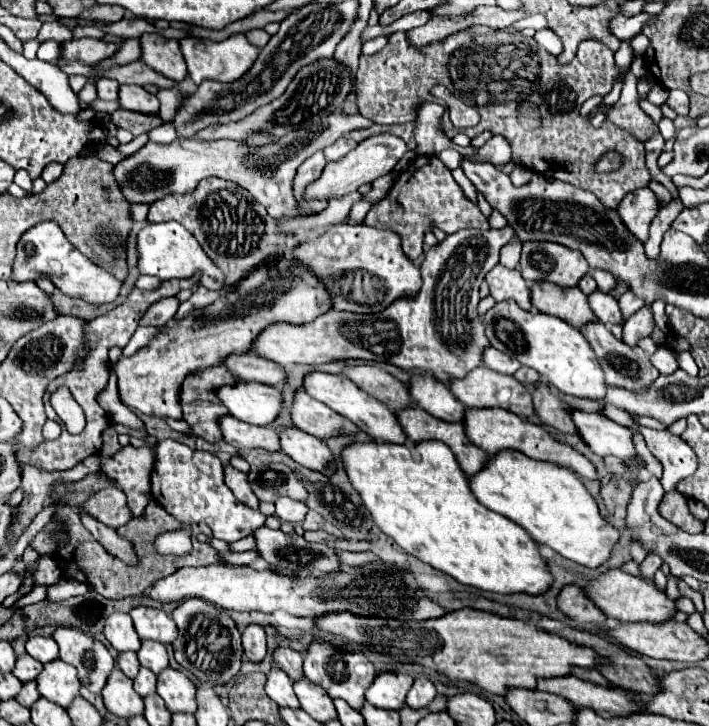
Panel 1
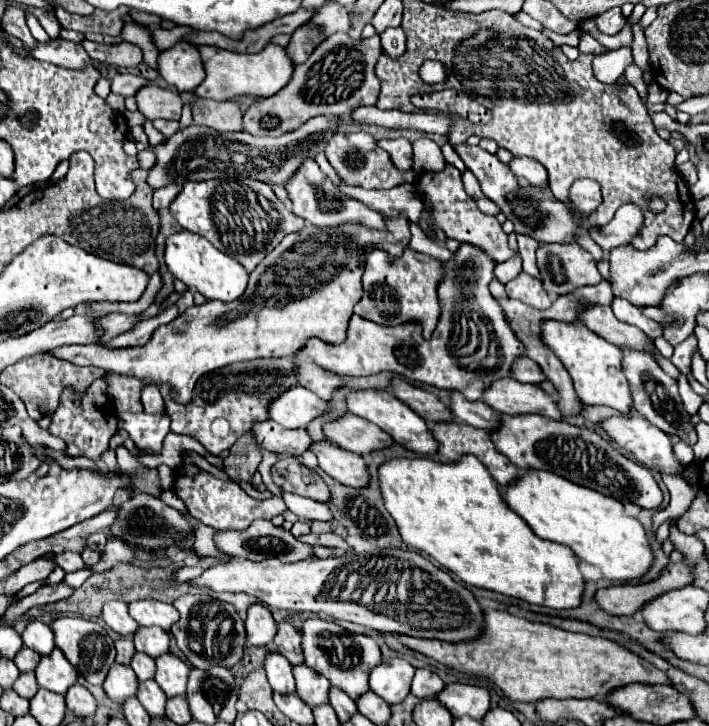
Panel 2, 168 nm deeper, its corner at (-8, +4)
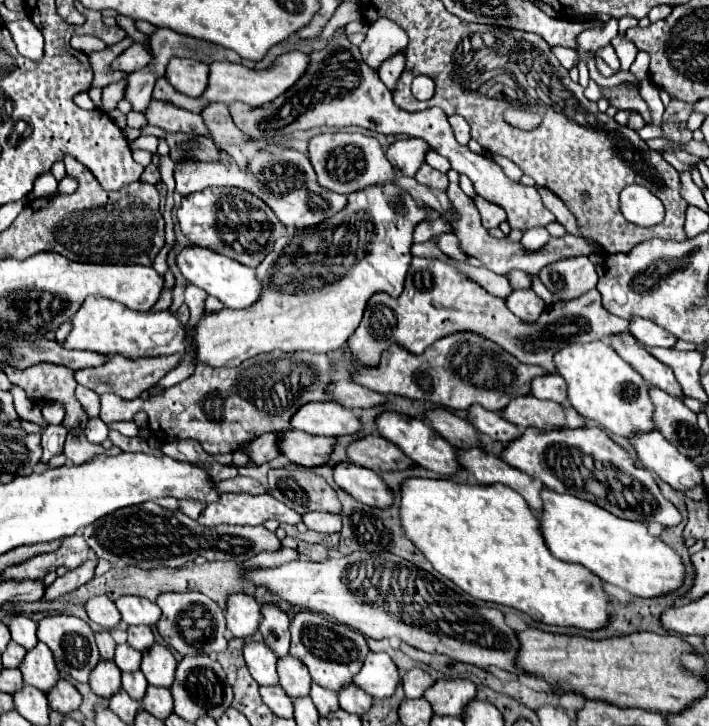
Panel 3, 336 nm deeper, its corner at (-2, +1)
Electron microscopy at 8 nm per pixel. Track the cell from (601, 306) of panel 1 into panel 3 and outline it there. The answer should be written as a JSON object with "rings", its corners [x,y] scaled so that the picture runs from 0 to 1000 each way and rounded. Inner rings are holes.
{"rings":[[[891,435],[886,441],[886,455],[908,474],[908,477],[934,477],[948,479],[953,471],[953,463],[948,463],[942,455],[931,452],[928,446],[920,446],[920,441],[908,441],[903,435]]]}

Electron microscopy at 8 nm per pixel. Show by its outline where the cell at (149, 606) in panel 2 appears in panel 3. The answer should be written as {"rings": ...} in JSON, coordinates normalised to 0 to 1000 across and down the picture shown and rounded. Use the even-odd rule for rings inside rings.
{"rings":[[[172,821],[164,826],[164,837],[172,846],[172,857],[178,857],[181,862],[189,862],[189,860],[217,862],[228,848],[220,829],[212,829],[197,821]]]}

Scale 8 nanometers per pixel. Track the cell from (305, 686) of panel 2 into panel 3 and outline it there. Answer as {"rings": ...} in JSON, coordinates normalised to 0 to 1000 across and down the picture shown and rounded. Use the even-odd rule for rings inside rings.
{"rings":[[[412,904],[395,906],[392,909],[392,931],[395,931],[395,945],[412,964],[434,959],[440,934],[437,934],[434,920],[429,920],[429,915],[423,909],[417,909]]]}

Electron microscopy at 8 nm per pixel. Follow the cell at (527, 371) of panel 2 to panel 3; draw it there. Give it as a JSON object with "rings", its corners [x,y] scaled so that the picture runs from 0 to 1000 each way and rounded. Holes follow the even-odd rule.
{"rings":[[[790,515],[781,518],[756,518],[748,529],[748,543],[762,551],[779,551],[779,554],[798,554],[798,526]]]}

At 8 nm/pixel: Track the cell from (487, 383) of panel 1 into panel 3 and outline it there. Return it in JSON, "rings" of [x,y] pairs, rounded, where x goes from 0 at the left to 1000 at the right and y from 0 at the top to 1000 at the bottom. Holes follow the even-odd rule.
{"rings":[[[731,545],[717,554],[714,562],[705,565],[708,576],[728,584],[733,592],[745,587],[756,590],[818,590],[824,579],[804,556],[779,556],[776,551],[745,545]]]}

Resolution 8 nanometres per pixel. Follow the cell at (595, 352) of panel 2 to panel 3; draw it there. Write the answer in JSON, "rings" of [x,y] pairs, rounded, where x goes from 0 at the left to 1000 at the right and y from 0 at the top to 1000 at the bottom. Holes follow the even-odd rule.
{"rings":[[[849,468],[829,474],[801,474],[781,490],[787,515],[801,529],[801,554],[821,570],[843,584],[849,584],[858,595],[886,603],[894,592],[917,595],[925,592],[920,581],[920,554],[914,551],[911,523],[880,499],[866,479]]]}

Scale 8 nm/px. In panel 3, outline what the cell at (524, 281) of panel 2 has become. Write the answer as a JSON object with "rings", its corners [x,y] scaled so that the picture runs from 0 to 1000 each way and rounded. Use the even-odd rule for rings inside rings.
{"rings":[[[742,397],[742,399],[725,399],[722,408],[714,408],[714,419],[717,424],[731,435],[736,438],[739,444],[753,444],[759,441],[759,435],[767,430],[770,419],[767,413],[762,413],[753,399]]]}

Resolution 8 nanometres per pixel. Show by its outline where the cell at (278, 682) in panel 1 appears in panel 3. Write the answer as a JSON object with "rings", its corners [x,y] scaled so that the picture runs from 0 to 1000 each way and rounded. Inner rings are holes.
{"rings":[[[350,884],[344,890],[344,909],[367,945],[392,945],[392,906],[372,884]]]}

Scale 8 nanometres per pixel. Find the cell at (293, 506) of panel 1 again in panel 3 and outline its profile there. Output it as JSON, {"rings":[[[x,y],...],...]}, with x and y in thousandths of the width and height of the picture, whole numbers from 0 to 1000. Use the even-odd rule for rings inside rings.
{"rings":[[[432,705],[426,708],[426,719],[434,725],[434,730],[446,730],[454,736],[471,736],[480,733],[480,708],[463,708],[463,705]]]}

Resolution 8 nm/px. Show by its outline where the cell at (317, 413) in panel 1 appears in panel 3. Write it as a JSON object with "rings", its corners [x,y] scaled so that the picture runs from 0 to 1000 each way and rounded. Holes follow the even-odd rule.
{"rings":[[[528,598],[499,606],[488,617],[488,628],[496,639],[505,639],[522,647],[567,647],[584,639],[559,612]]]}

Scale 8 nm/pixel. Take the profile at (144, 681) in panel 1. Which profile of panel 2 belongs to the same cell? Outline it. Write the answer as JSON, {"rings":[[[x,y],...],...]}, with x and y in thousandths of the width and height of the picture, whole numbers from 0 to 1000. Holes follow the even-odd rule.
{"rings":[[[189,899],[183,919],[189,921],[195,938],[206,938],[206,935],[217,935],[217,908],[209,905],[206,899]]]}

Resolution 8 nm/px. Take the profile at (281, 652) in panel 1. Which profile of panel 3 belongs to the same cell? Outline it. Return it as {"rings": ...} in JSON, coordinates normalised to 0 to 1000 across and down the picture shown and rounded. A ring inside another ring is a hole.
{"rings":[[[370,835],[370,860],[367,860],[367,873],[372,876],[372,884],[384,893],[384,898],[392,906],[406,904],[406,890],[409,890],[409,854],[406,848],[386,835]]]}

